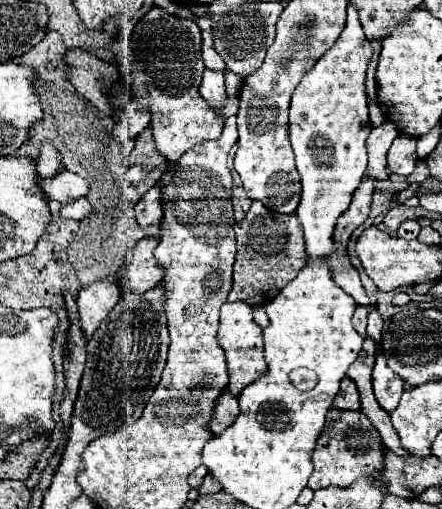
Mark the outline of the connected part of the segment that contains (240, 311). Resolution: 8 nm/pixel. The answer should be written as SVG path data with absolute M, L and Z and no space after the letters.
M238 301L238 303L224 303L220 309L220 327L218 327L218 345L224 347L226 365L228 365L228 391L238 397L240 391L256 381L258 377L266 375L268 367L264 361L264 341L262 341L262 327L252 319L252 307Z

